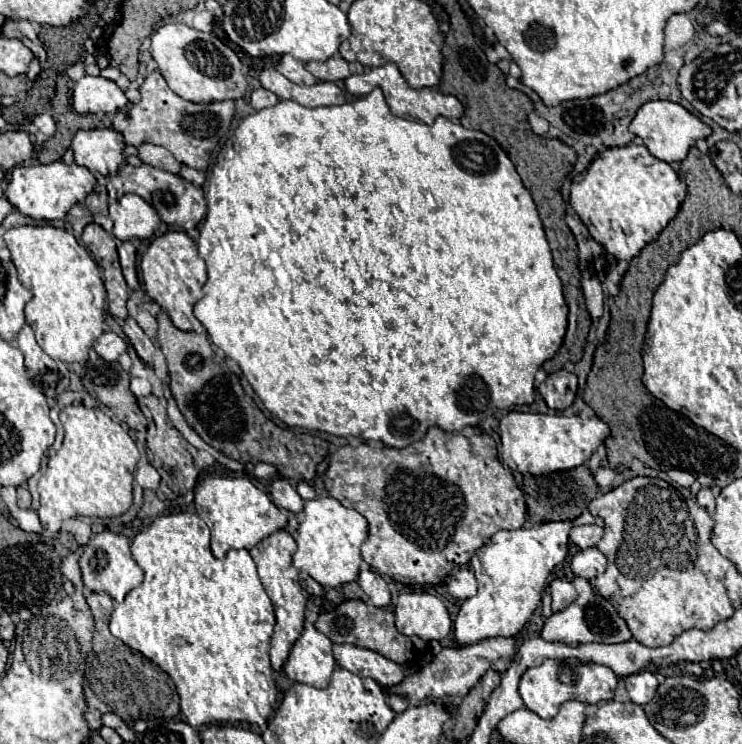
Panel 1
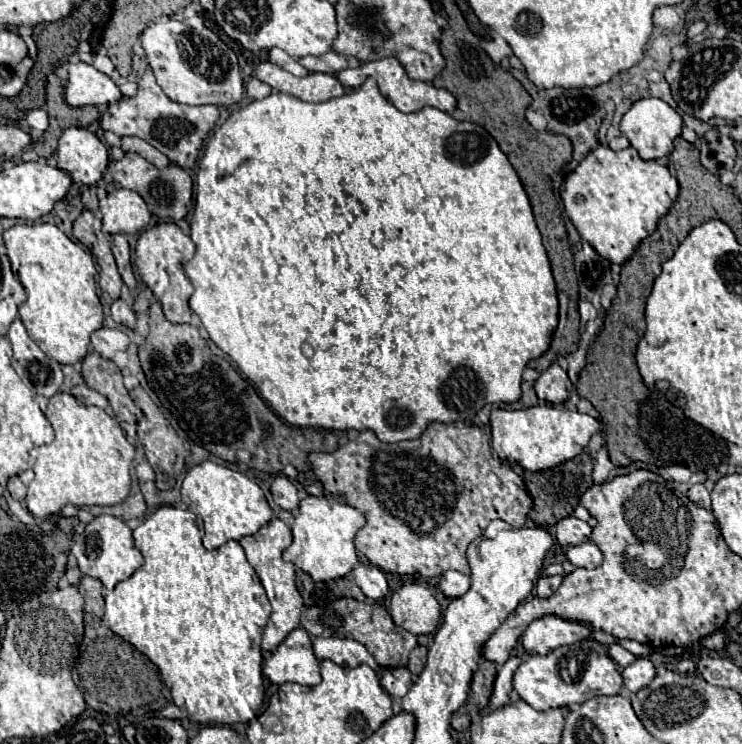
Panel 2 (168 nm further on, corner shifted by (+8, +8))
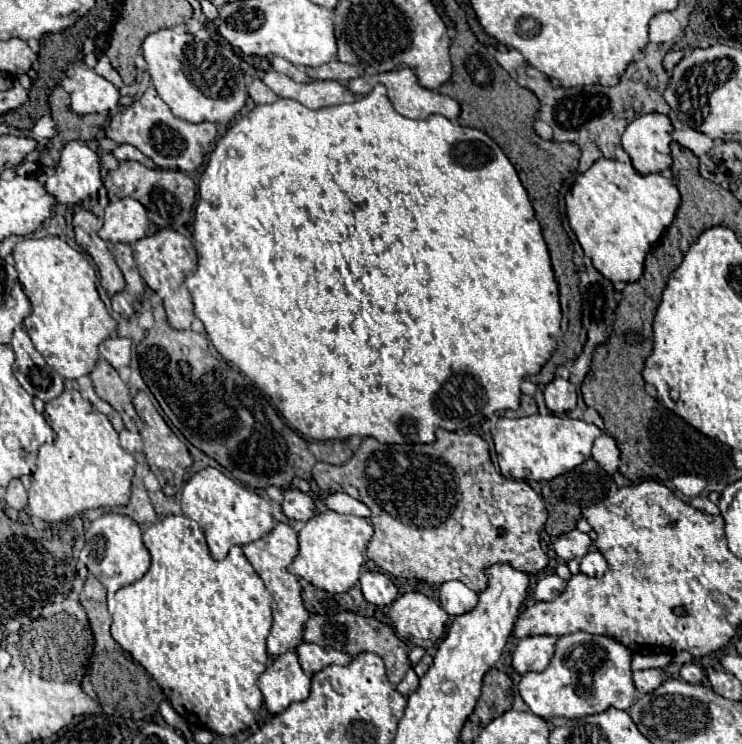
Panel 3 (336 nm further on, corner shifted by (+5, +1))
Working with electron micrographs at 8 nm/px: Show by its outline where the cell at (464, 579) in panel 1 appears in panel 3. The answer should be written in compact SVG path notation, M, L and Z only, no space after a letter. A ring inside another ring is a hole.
M451 580L451 582L441 584L439 600L441 600L443 610L449 616L459 616L459 614L469 612L477 604L477 594L471 588L467 588L463 582Z

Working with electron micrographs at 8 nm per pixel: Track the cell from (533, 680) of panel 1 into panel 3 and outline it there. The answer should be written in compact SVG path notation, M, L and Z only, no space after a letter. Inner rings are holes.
M587 632L567 634L557 640L555 656L551 658L551 664L543 672L523 674L523 678L519 682L519 694L525 700L525 704L531 708L531 712L545 720L555 718L555 716L565 716L565 718L589 716L589 714L603 712L609 706L627 710L635 700L635 686L631 680L629 664L631 664L631 652L613 638L595 636L595 634L587 634Z

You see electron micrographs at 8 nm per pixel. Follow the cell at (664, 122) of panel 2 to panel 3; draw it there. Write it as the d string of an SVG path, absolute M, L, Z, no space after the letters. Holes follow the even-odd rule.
M659 112L635 118L621 136L621 146L631 156L635 170L641 174L663 172L671 166L671 142L673 124Z

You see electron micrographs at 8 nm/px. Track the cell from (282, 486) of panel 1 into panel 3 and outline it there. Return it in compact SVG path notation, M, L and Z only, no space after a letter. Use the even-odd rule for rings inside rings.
M285 488L283 490L283 512L291 520L303 520L307 522L313 516L313 500L311 496L303 494L297 488Z

